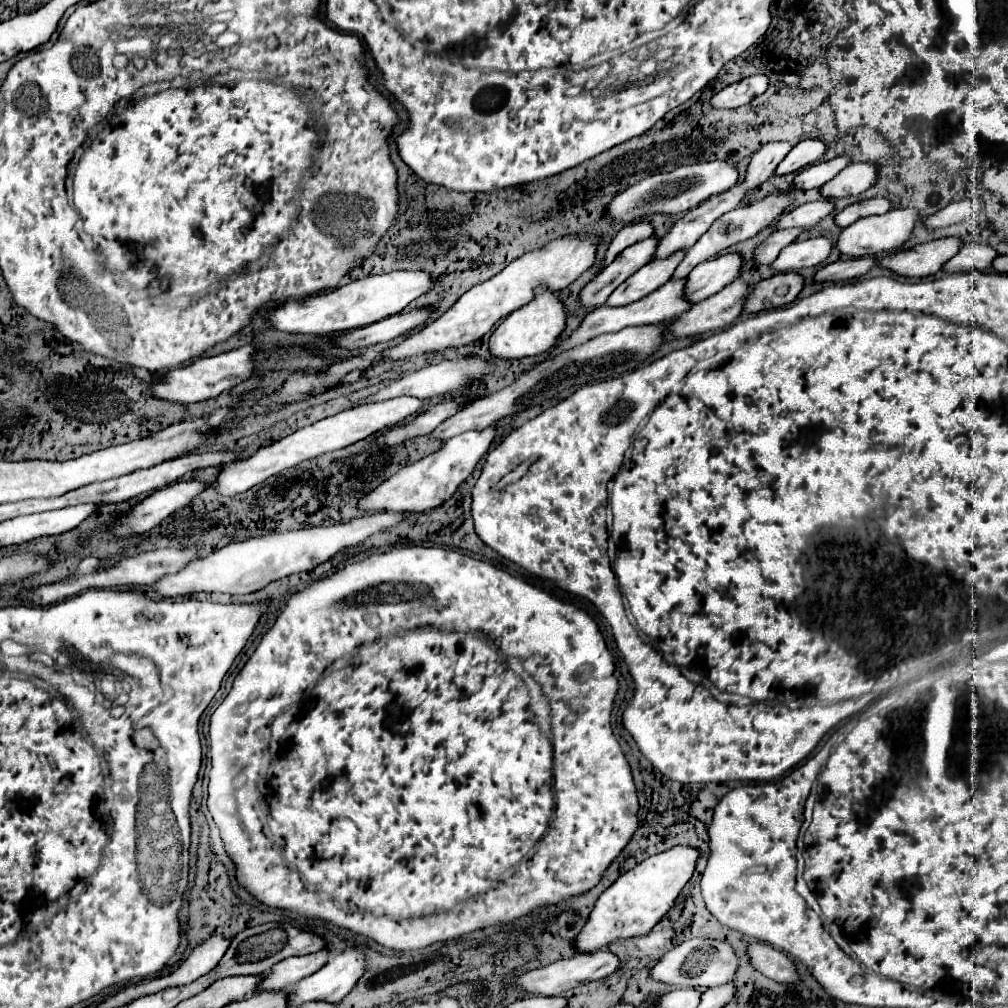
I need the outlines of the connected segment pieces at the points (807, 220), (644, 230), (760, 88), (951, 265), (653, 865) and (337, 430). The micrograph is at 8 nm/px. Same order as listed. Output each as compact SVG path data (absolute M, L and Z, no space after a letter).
M816 201L816 203L804 203L788 213L782 213L778 219L776 229L788 229L788 227L804 227L810 229L814 227L822 217L826 217L834 209L832 201Z
M640 221L640 223L630 223L630 225L624 225L618 235L614 237L614 241L610 243L608 251L604 253L604 261L602 261L602 267L608 267L616 255L620 255L626 247L638 243L638 241L644 241L646 237L652 237L654 229L648 221Z
M754 75L754 77L746 77L738 83L724 87L722 91L718 91L712 97L710 103L716 109L736 109L736 107L750 103L754 97L762 95L766 89L768 89L768 77L766 75Z
M962 243L960 251L956 257L948 259L948 263L944 263L942 271L946 273L960 273L960 271L986 271L992 267L992 261L998 253L988 247L988 245L980 245L980 243Z
M672 847L664 853L658 853L634 869L626 871L612 883L596 901L588 921L584 923L582 931L574 937L574 951L576 953L596 953L602 947L608 947L612 941L642 937L648 935L650 929L666 915L666 911L674 905L674 899L688 883L694 873L698 859L698 851L692 847Z
M396 397L396 399L388 399L388 401L380 401L380 403L372 403L372 405L360 405L360 407L354 407L354 409L348 409L348 411L342 411L342 413L336 413L332 417L326 417L322 421L316 421L280 441L274 441L262 449L258 449L252 457L248 459L240 459L240 461L234 461L230 465L224 465L222 467L222 473L218 475L216 479L216 489L220 495L236 495L236 493L242 493L262 481L266 481L268 477L284 471L284 469L290 469L290 467L296 467L298 463L306 461L306 459L314 459L314 457L320 457L324 453L330 453L330 451L338 451L338 449L344 449L360 439L366 439L374 433L378 433L380 429L388 429L388 427L394 427L398 425L400 421L404 421L408 415L412 413L418 413L422 407L422 401L420 399L414 399L414 397Z

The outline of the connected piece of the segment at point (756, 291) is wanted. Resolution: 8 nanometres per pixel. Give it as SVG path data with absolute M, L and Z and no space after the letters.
M776 273L770 279L762 279L752 287L748 303L744 303L744 313L760 313L788 305L802 291L802 285L804 277L798 273Z

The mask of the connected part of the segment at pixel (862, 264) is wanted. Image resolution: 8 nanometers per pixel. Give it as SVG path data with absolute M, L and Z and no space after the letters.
M860 257L860 259L848 259L848 261L834 261L824 265L822 269L816 271L814 281L824 283L824 281L848 281L854 277L860 277L868 273L876 265L876 259L872 257Z

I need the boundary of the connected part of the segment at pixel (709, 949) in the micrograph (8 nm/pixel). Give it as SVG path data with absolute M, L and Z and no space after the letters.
M690 939L680 943L678 947L664 953L658 963L650 969L650 977L660 983L676 985L676 987L716 987L728 983L738 969L738 957L728 943L714 941L714 939Z

